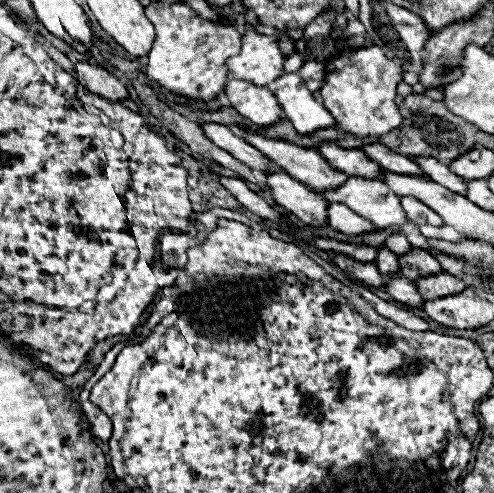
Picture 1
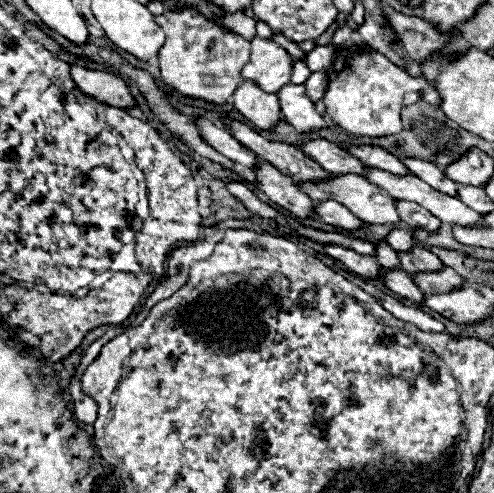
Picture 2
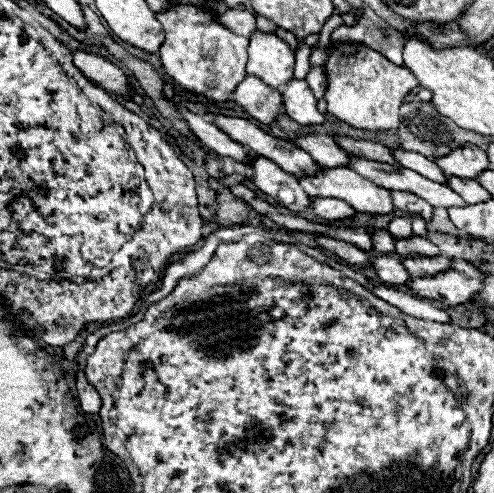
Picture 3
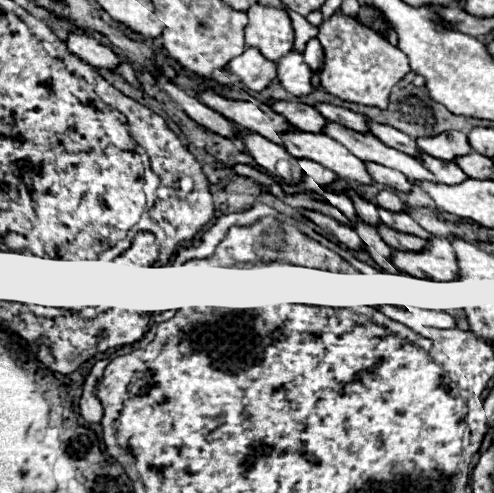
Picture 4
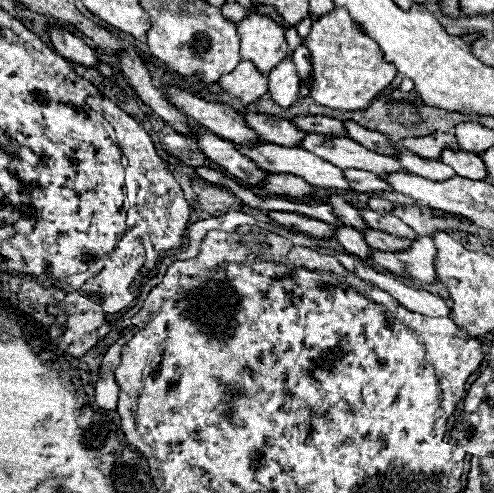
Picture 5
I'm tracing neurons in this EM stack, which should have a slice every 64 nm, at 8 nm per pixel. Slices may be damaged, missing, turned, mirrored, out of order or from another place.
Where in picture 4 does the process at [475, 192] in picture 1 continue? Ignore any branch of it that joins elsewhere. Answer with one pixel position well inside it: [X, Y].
[448, 173]

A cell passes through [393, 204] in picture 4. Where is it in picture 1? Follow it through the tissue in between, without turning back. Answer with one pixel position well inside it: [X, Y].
[398, 244]

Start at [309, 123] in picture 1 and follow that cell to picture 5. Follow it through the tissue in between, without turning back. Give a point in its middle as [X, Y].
[284, 85]

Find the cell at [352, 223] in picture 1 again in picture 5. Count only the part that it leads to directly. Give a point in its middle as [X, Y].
[282, 186]

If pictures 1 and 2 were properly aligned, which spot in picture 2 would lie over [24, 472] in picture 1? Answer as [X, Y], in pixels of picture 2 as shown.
[4, 466]

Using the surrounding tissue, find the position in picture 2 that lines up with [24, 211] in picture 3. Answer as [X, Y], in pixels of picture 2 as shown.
[19, 215]

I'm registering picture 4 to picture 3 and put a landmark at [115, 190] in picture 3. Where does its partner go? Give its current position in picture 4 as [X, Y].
[115, 176]

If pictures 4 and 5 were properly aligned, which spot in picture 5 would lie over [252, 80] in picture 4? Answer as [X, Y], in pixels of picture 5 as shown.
[242, 100]

